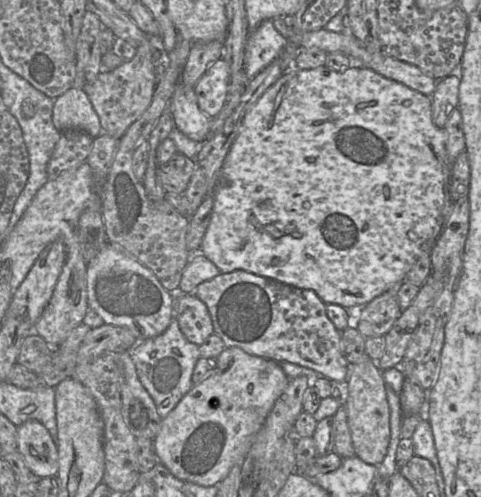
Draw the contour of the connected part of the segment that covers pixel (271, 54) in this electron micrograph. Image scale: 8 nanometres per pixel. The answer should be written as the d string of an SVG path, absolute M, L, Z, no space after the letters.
M263 20L250 31L245 44L244 69L246 78L251 80L257 73L274 61L288 45L273 26L272 20Z

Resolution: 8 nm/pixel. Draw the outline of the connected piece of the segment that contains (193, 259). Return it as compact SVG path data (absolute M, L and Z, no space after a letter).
M197 251L192 255L190 253L190 261L183 271L180 285L171 293L175 300L185 294L194 294L200 283L210 280L220 273L219 268L201 251Z

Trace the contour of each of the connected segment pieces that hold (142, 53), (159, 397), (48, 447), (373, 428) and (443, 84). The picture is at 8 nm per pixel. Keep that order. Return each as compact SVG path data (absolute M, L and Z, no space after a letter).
M146 36L131 60L124 61L112 70L102 70L84 89L99 117L102 132L118 141L150 105L156 85L156 73L152 63L153 40Z
M173 314L165 332L138 341L130 350L130 355L141 384L153 399L159 416L165 418L193 386L192 373L200 358L199 346L186 339Z
M31 419L18 426L17 450L38 479L56 476L59 468L57 446L42 423Z
M366 359L360 363L349 364L345 406L355 455L367 464L379 465L387 454L391 429L386 383L382 370L375 361Z
M458 72L437 81L432 99L432 120L438 127L444 129L451 113L459 104L460 76Z

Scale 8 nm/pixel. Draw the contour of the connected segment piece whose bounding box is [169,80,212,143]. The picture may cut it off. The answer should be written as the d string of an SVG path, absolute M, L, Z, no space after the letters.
M179 80L170 99L169 109L175 128L195 142L206 140L212 118L199 108L193 87Z

